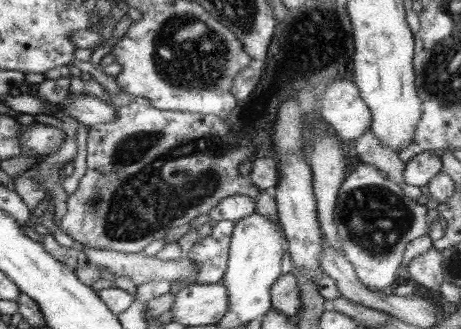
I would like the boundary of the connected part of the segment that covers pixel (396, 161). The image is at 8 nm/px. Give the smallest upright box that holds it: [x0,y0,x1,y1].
[350,130,405,183]

